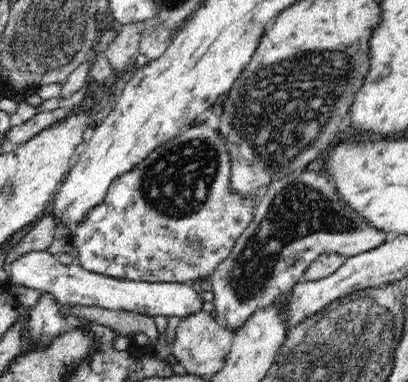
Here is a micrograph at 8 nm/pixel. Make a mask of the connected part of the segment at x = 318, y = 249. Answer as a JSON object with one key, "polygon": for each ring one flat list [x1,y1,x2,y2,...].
{"polygon":[[306,170,283,175,283,178,274,180,268,186,266,194,254,212,253,221,241,232,231,254,209,277,219,319,228,328,236,330,243,326,257,309,273,304,275,299,291,290,317,257,336,252,347,258,379,246,391,238,389,233,373,228,351,210,339,198,335,185,327,176]]}

